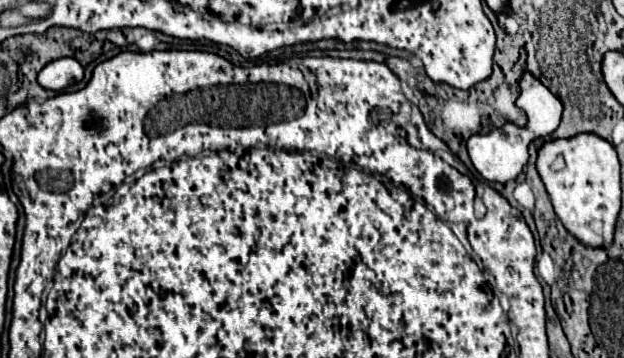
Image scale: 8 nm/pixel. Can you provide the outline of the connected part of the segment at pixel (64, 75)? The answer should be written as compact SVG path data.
M61 57L45 65L41 73L37 75L37 81L41 87L51 91L61 91L69 87L71 83L79 81L83 77L83 67L73 57Z

